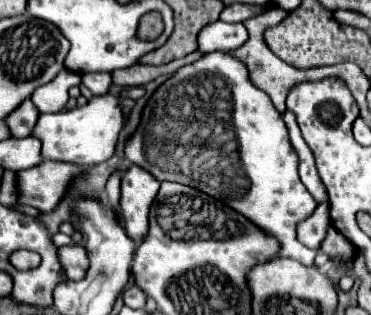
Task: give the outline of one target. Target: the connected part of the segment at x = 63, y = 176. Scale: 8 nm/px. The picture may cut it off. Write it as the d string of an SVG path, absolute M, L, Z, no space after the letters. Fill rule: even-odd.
M43 160L33 168L17 172L17 198L19 204L37 208L39 212L51 212L61 200L71 178L81 168L67 162Z

